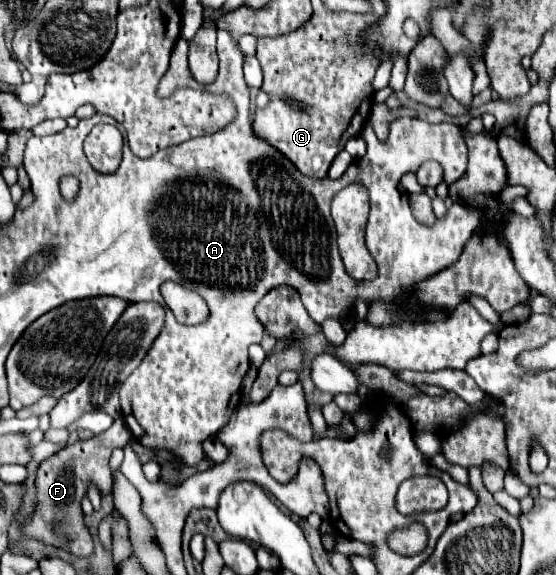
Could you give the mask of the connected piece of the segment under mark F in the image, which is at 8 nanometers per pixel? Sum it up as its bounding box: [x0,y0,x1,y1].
[21,418,132,556]

